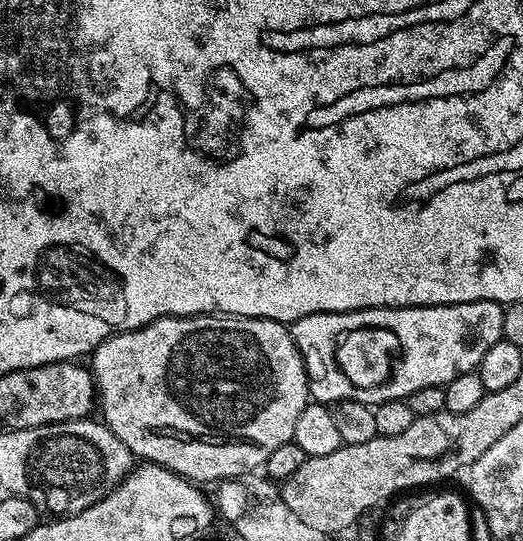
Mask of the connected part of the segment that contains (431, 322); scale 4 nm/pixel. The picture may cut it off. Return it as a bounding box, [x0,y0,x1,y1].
[291,301,503,407]

